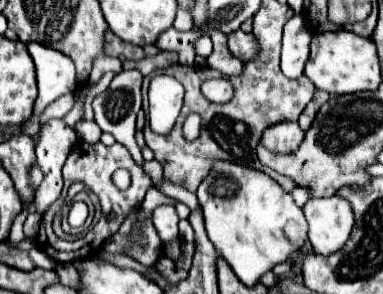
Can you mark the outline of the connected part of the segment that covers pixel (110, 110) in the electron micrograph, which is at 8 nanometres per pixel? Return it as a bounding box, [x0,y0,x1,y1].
[93,71,143,165]

